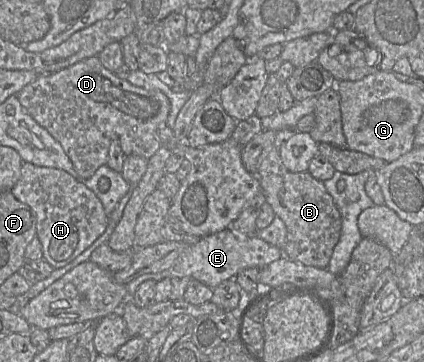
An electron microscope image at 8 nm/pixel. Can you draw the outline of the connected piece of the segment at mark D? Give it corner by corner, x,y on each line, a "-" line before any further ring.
97,56
79,61
52,74
39,75
39,77
35,81
26,85
16,95
25,111
61,144
65,153
73,163
75,170
83,179
88,179
92,177
99,167
107,164
110,143
111,140
116,137
118,137
122,151
126,156
138,155
149,160
161,146
157,131
159,127
162,127
166,124
171,107
169,98
163,92
159,90
147,90
141,87
137,87
129,83
126,79
118,78
115,73
109,71
102,65

